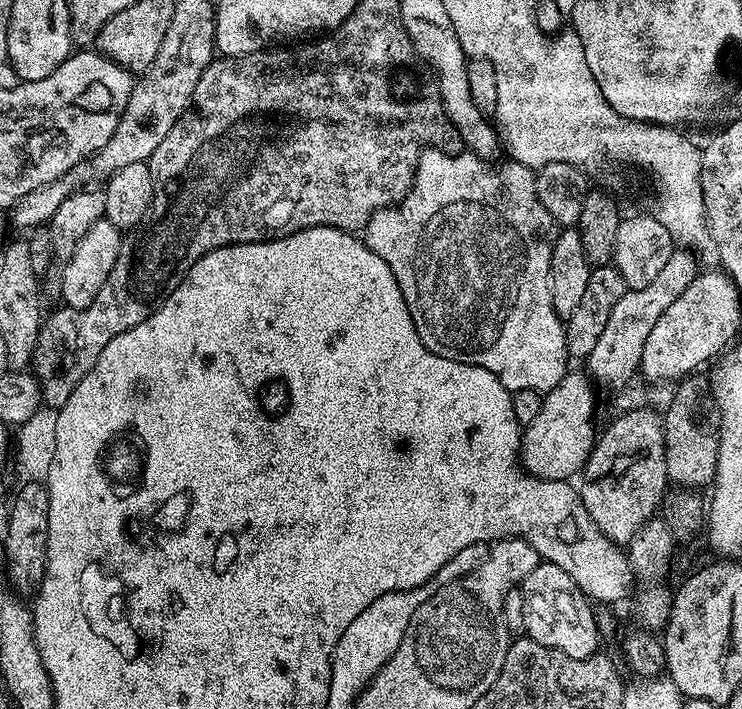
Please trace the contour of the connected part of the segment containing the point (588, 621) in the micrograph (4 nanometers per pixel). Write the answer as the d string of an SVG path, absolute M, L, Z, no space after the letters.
M547 562L540 563L519 584L518 599L527 639L562 650L562 654L570 654L570 658L590 658L601 651L602 637L596 624L597 613L592 612L593 605L580 591L574 578L566 574L566 570Z

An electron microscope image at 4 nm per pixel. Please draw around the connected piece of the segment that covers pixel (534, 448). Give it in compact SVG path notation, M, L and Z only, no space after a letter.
M569 371L567 376L554 386L544 396L542 410L538 410L538 418L530 422L523 429L520 442L520 458L522 467L530 476L538 476L541 480L567 480L573 479L572 475L579 473L588 460L588 455L593 450L594 441L597 439L597 429L592 429L592 415L596 412L596 396L592 393L594 384L583 371Z

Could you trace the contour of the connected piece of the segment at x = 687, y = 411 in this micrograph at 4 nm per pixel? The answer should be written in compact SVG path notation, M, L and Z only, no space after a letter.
M696 374L689 375L675 385L676 393L673 394L668 409L663 409L662 419L666 446L666 474L669 481L677 488L704 490L716 478L720 441L717 433L713 429L711 432L700 421L700 415L704 412L704 396L706 400L706 384L698 377Z

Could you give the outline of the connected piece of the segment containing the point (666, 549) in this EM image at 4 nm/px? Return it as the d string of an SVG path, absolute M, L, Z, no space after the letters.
M663 518L647 520L638 530L638 534L626 546L628 565L632 567L634 577L634 595L632 604L636 607L636 616L641 629L662 630L668 624L672 609L673 589L668 589L668 563L672 560L672 551L678 548L678 541Z

